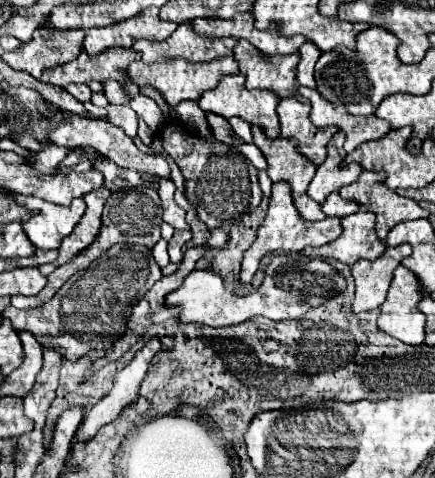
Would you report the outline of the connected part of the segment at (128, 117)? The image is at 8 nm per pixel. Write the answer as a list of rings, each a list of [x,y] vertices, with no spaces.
[[[84,103],[84,106],[88,109],[90,117],[108,117],[108,121],[122,127],[130,139],[138,137],[138,113],[134,113],[130,107],[110,105],[110,107],[102,109],[102,107],[96,107],[92,103]]]

